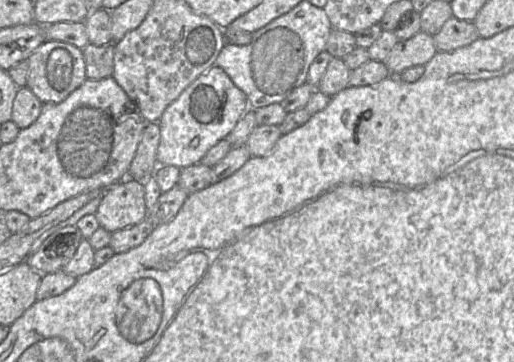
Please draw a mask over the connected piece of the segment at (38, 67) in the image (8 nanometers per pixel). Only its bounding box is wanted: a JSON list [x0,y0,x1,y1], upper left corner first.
[26,41,86,103]

